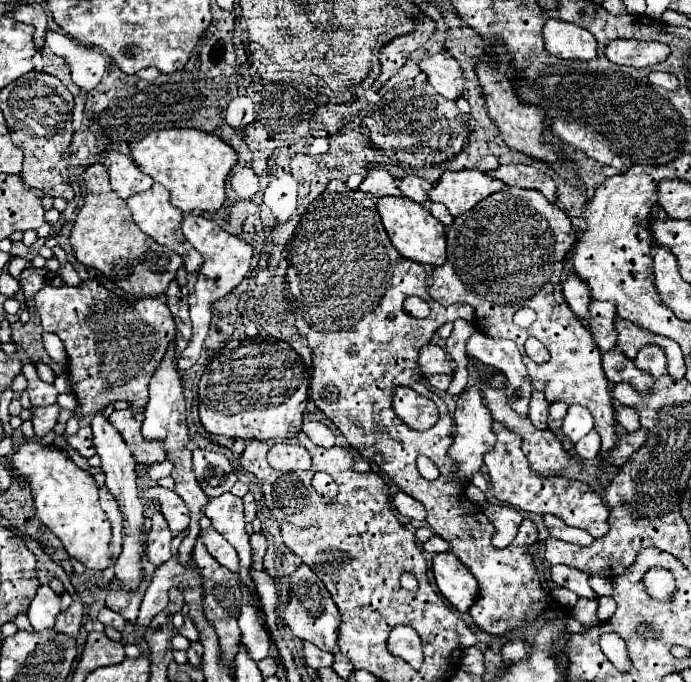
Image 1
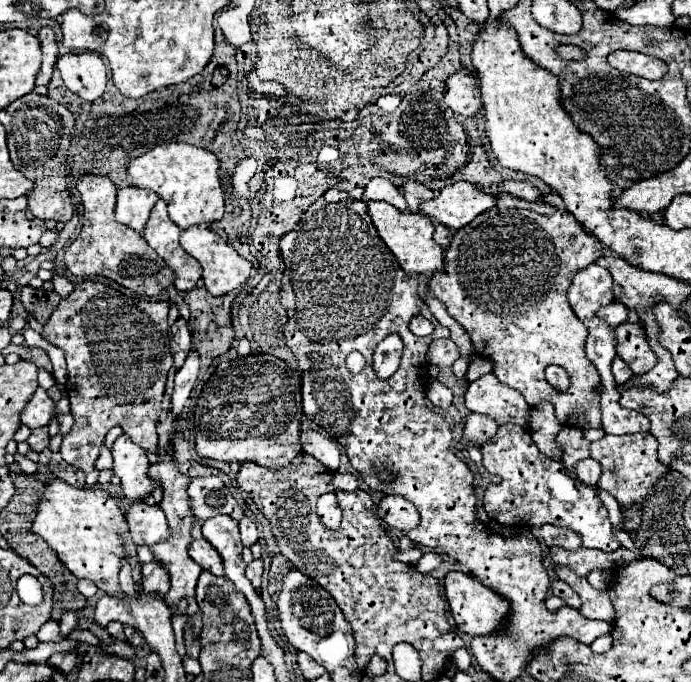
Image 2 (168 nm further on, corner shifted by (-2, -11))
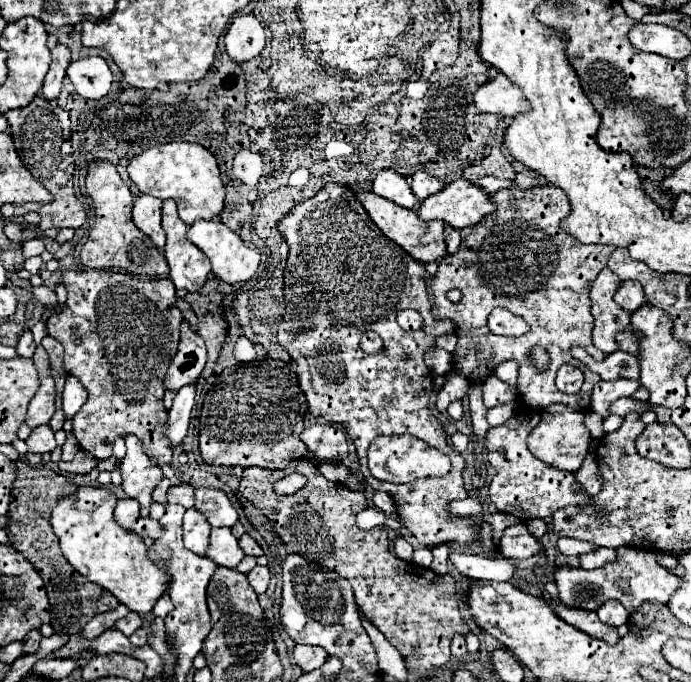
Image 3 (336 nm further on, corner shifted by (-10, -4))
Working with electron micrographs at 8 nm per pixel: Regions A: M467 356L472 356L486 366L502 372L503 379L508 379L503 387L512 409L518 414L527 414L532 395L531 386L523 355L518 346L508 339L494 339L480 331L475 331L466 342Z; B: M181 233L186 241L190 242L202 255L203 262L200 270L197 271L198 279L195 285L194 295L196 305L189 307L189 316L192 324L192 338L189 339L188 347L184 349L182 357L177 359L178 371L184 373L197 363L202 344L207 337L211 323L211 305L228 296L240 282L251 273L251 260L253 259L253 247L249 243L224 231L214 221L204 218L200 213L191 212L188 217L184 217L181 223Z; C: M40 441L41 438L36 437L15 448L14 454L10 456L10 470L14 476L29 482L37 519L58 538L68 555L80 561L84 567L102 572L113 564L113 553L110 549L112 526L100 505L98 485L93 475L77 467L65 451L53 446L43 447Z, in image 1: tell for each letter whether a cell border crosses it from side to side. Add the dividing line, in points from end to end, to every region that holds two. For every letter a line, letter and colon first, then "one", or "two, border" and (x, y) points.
A: one
B: one
C: one

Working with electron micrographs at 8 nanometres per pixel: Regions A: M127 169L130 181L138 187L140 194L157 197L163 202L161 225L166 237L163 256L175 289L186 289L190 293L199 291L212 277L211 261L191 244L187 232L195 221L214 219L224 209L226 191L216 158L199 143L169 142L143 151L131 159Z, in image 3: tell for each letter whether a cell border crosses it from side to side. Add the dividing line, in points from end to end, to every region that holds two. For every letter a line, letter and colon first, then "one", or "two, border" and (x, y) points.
A: two, border (163, 202), (170, 198), (175, 203), (177, 214), (189, 225)

